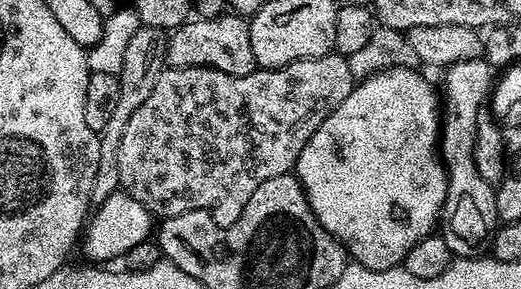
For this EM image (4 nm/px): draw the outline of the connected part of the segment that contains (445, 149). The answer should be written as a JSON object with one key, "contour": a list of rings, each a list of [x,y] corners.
{"contour":[[[484,58],[456,62],[445,69],[440,84],[440,159],[448,173],[446,197],[440,217],[440,234],[458,258],[485,256],[500,221],[496,214],[495,185],[480,178],[474,151],[478,141],[480,110],[487,107],[496,72]]]}

